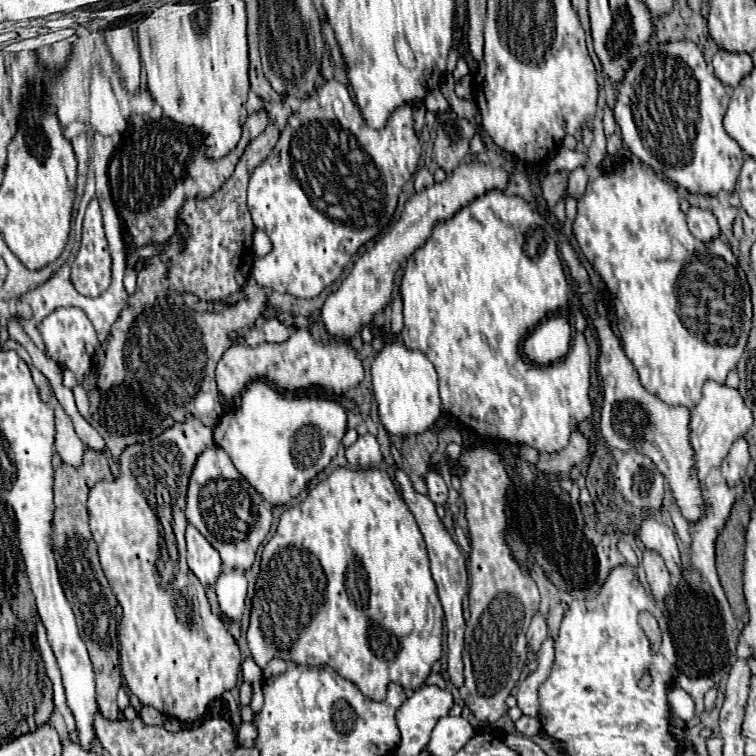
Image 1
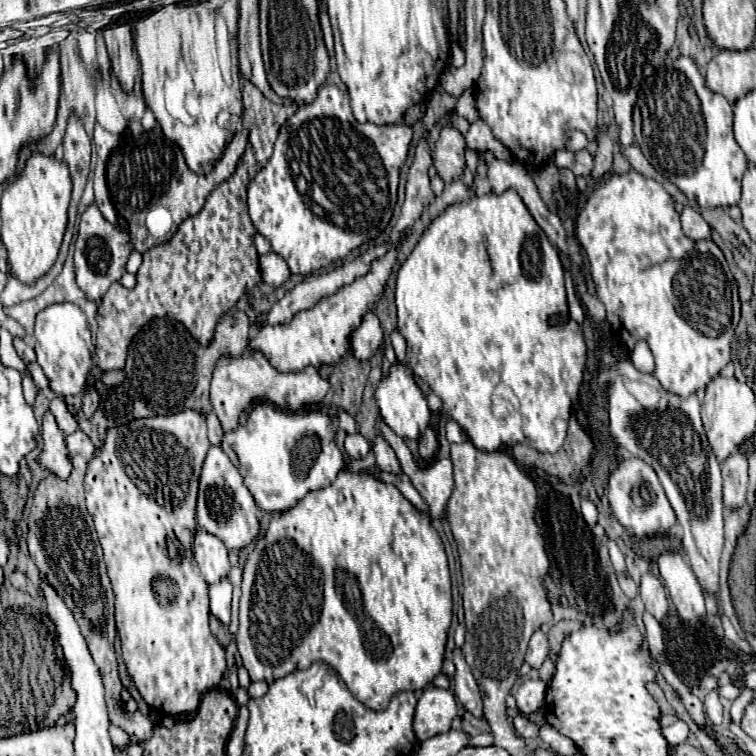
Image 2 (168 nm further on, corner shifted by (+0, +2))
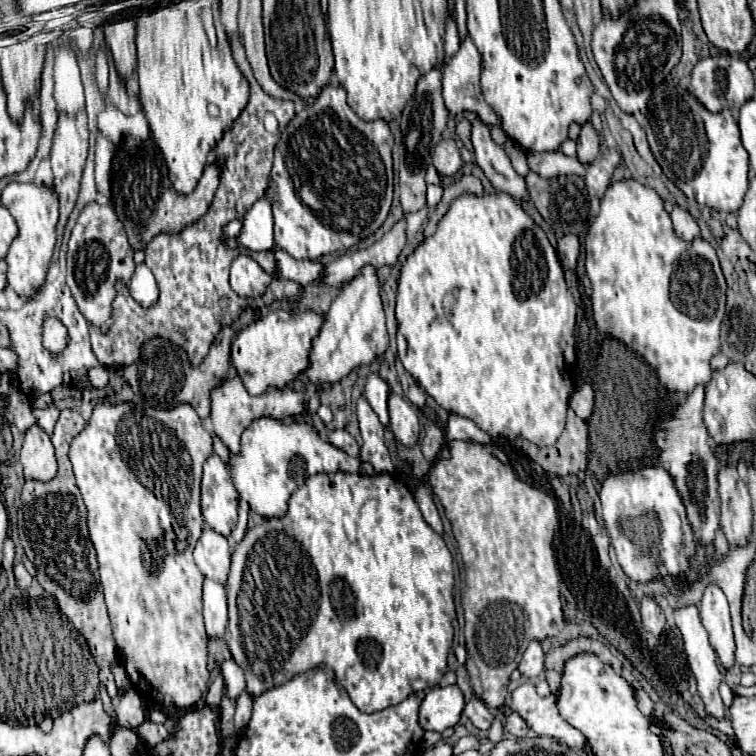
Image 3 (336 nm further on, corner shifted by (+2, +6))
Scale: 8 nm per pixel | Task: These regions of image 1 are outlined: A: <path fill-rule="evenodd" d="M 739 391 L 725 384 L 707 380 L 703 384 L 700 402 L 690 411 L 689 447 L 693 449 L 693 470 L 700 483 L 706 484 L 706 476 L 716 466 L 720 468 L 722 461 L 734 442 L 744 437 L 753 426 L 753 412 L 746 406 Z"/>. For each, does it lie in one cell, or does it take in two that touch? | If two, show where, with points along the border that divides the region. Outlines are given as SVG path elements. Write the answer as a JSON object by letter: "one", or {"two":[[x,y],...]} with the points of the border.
{"A":"one"}

